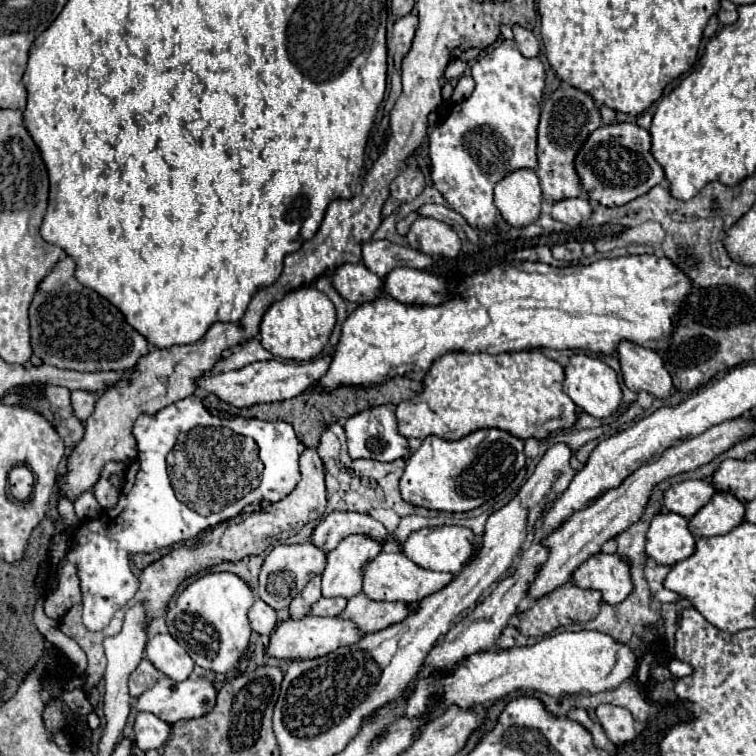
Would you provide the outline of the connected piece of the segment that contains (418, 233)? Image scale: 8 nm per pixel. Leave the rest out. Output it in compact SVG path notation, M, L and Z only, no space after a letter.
M420 217L410 225L410 231L406 235L408 243L426 253L436 257L456 257L460 253L460 237L456 231L436 219Z

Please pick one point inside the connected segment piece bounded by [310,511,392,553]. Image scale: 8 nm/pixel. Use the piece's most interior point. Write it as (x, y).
(331, 530)

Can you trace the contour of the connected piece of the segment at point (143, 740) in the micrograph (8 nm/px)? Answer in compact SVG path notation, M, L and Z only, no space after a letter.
M138 713L134 721L134 743L140 751L160 749L170 735L170 725L152 713Z

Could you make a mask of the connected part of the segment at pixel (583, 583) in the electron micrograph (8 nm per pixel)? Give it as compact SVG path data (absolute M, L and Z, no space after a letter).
M596 553L586 559L572 575L572 585L580 589L596 589L602 593L602 601L616 605L628 597L634 589L628 573L628 561L620 555Z

